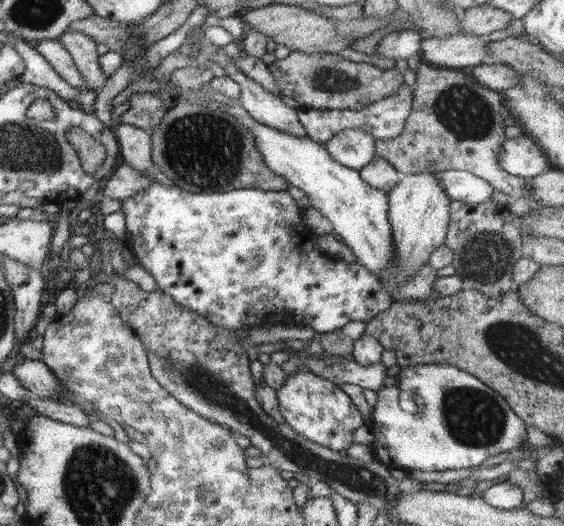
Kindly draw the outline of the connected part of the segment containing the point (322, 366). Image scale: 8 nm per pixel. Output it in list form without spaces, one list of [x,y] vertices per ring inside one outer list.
[[[308,358],[304,362],[317,377],[322,377],[335,385],[353,383],[362,389],[377,391],[383,387],[383,380],[389,374],[386,365],[380,361],[371,365],[361,365],[352,358],[345,358],[342,362],[327,363],[321,359]]]

